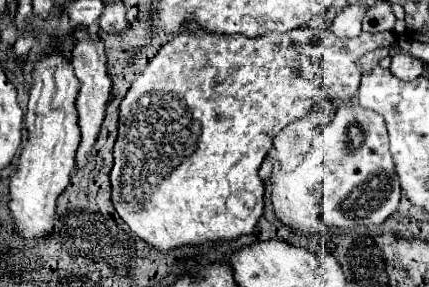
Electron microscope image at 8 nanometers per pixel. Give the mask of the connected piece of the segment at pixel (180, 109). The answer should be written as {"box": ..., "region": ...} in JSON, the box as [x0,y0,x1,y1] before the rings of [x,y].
{"box":[110,20,394,252],"region":[[[186,20],[186,32],[176,32],[170,40],[158,50],[158,54],[148,62],[146,70],[132,82],[130,90],[126,92],[124,100],[120,102],[120,124],[118,124],[118,140],[114,146],[114,168],[110,172],[112,182],[112,204],[118,216],[130,226],[130,230],[144,240],[148,246],[170,252],[180,246],[200,246],[206,242],[220,242],[220,240],[234,240],[238,236],[250,234],[264,212],[264,186],[258,176],[260,164],[272,148],[274,136],[294,120],[300,120],[314,104],[320,104],[322,98],[330,98],[332,102],[350,102],[360,84],[360,58],[376,50],[380,46],[390,46],[394,42],[394,32],[362,32],[354,40],[340,40],[330,30],[312,30],[312,28],[298,28],[284,34],[264,34],[258,38],[246,38],[242,34],[226,36],[226,34],[210,34],[200,28],[196,20]]]}

